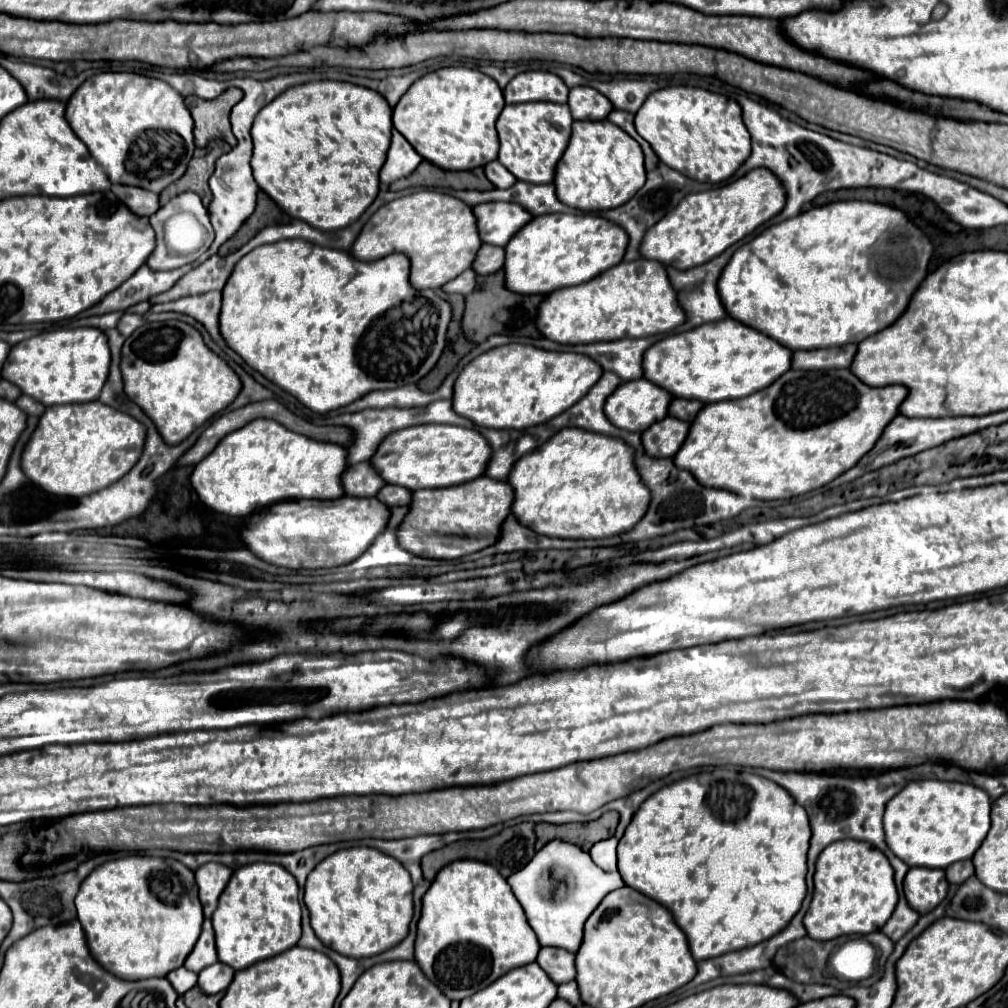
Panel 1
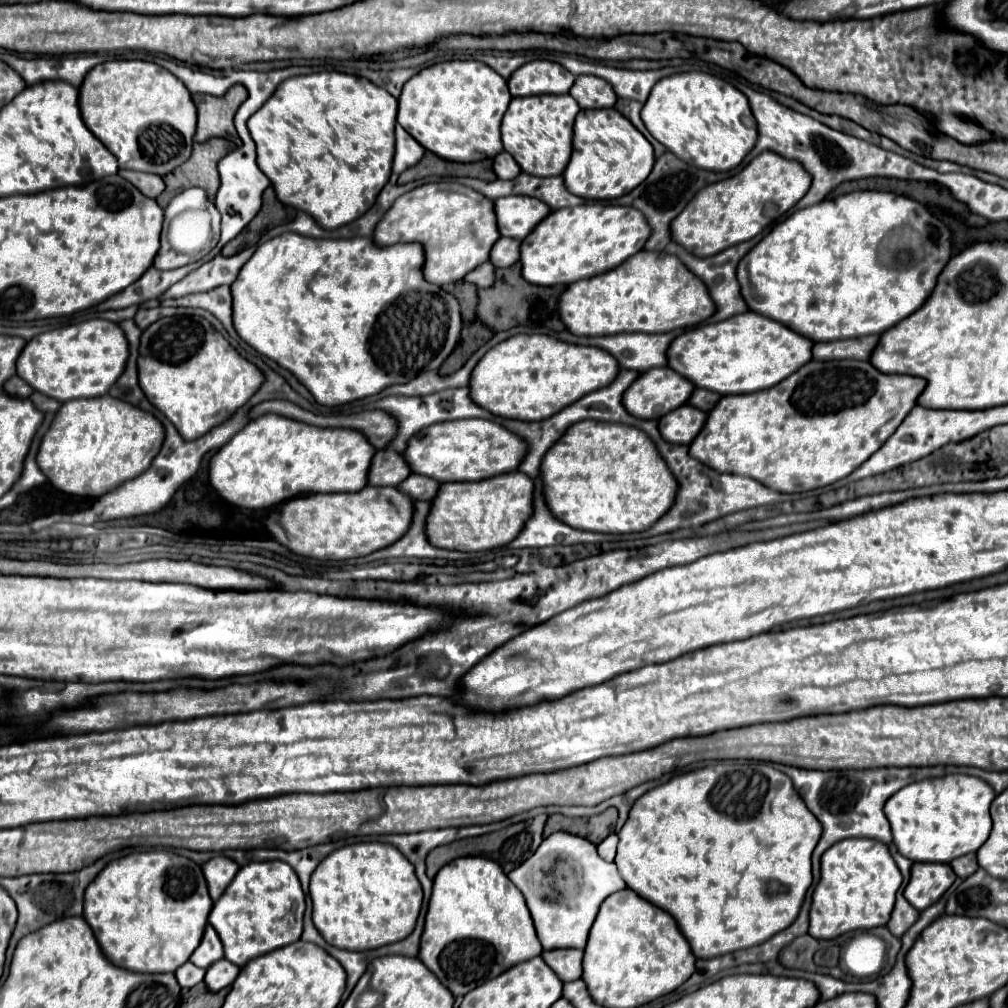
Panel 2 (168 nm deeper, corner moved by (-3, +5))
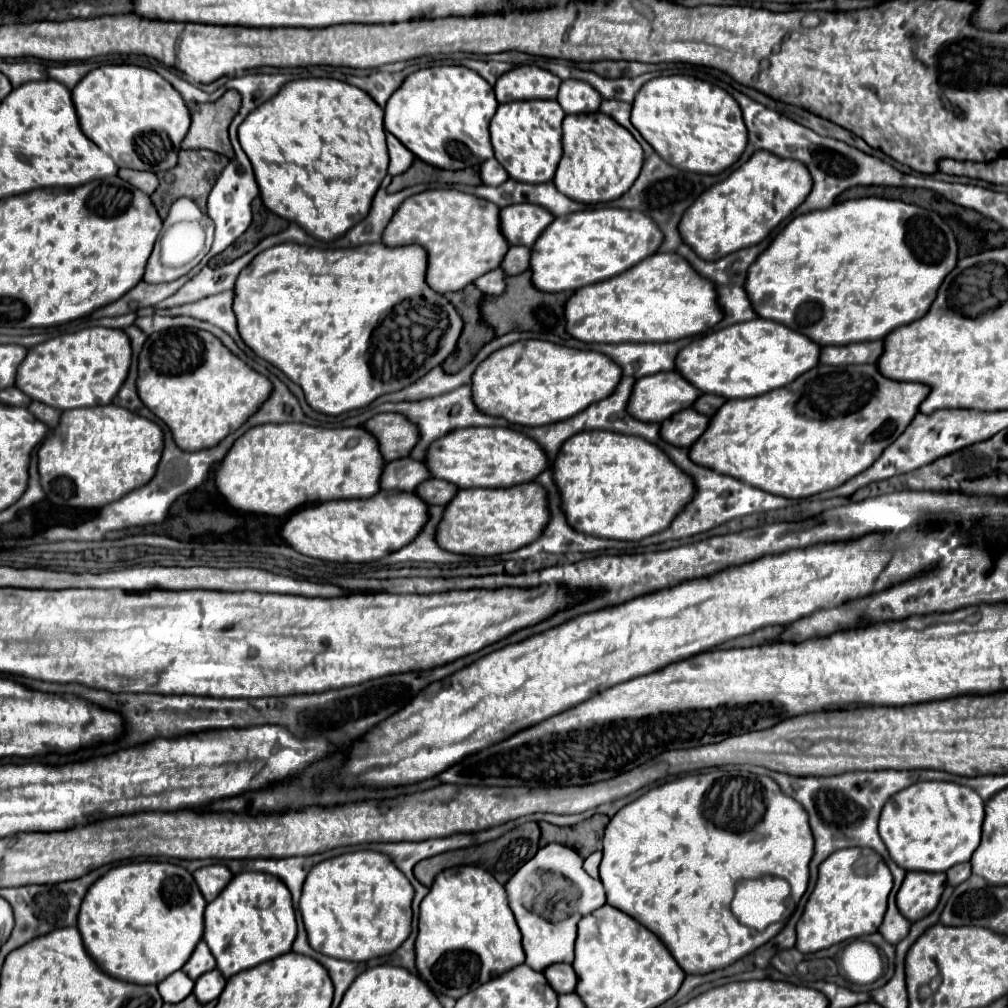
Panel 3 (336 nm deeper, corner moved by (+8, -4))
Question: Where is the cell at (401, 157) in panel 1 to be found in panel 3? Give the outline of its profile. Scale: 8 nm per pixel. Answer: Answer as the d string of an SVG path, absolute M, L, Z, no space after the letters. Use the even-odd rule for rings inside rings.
M386 132L388 138L388 154L390 154L390 166L388 166L388 174L398 176L402 172L406 172L414 160L414 154L390 132Z

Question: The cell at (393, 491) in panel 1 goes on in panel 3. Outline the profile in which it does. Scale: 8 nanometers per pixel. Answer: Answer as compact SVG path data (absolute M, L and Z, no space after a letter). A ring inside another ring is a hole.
M432 478L428 482L424 482L422 486L418 486L416 494L420 498L424 498L428 504L448 504L454 494L458 492L458 486L446 482L446 480L438 480L438 478Z

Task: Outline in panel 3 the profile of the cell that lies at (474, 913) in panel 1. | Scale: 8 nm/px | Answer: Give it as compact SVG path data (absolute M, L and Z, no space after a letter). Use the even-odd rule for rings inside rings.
M456 866L440 872L420 904L420 924L416 938L416 968L434 992L460 998L488 980L520 966L524 950L520 944L520 930L506 900L504 886L486 870L478 866Z

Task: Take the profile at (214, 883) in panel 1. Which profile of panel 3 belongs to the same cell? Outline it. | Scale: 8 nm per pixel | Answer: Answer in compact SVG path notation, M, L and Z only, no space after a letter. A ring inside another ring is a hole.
M210 864L210 866L198 868L194 872L194 878L196 878L206 902L212 902L232 880L232 872L224 864Z

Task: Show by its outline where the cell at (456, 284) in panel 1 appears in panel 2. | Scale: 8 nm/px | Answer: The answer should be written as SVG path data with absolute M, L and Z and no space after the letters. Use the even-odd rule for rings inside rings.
M487 261L487 263L481 263L477 269L473 269L471 273L465 275L463 281L467 283L473 283L477 287L491 287L493 281L495 281L495 275L493 275L493 265Z

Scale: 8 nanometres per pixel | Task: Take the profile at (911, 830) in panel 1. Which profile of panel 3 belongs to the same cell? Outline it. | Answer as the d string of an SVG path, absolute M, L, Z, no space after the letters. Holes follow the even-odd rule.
M916 782L894 794L880 816L880 836L890 858L904 870L946 872L954 864L968 862L980 844L984 800L970 788L954 782Z

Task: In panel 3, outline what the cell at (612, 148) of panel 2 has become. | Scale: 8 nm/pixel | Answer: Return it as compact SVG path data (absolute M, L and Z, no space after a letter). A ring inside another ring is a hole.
M602 112L570 114L564 118L562 130L564 156L554 174L554 184L562 194L576 202L598 204L620 198L634 184L644 162L642 146L624 126L614 122L614 118Z

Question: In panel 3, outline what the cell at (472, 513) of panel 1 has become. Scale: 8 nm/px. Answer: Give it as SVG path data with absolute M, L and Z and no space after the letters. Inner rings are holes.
M538 482L518 484L512 488L474 488L460 490L448 504L442 522L438 524L438 544L456 554L494 556L514 552L532 544L550 522L548 492Z

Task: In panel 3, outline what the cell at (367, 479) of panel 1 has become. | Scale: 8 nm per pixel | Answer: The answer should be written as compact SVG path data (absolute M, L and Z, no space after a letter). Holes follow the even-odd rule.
M402 458L386 464L382 474L382 490L414 492L426 480L430 480L430 474L426 474L426 466L422 466L422 462Z

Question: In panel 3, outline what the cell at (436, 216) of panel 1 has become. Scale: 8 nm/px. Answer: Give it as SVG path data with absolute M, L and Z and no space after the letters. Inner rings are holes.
M454 188L426 190L406 198L386 226L382 242L386 246L418 244L426 248L426 282L440 294L458 292L482 274L500 268L506 250L510 248L500 230L500 208Z

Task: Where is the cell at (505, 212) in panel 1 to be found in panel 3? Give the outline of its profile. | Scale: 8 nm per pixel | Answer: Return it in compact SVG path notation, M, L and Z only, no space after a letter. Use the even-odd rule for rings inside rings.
M514 204L500 210L502 218L502 234L508 238L512 246L534 246L534 242L540 238L540 234L554 222L554 216L534 204Z

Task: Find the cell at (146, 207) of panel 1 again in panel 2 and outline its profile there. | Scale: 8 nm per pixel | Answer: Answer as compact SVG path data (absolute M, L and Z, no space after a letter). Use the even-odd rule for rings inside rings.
M119 171L121 177L125 177L127 181L131 181L133 185L137 185L137 189L141 189L141 193L145 193L145 197L153 197L157 199L161 195L161 191L165 189L165 183L159 175L151 175L151 173L139 173L139 171Z

